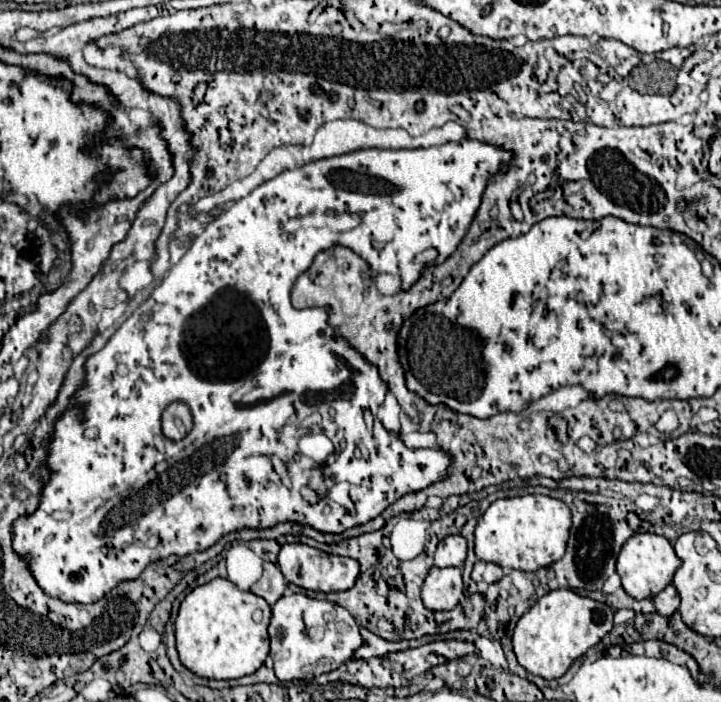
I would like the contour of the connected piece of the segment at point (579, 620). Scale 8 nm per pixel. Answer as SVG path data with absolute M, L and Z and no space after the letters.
M570 589L550 591L516 623L516 629L512 633L512 645L518 663L532 675L544 679L558 679L570 669L570 665L578 657L582 657L590 647L594 647L612 631L612 617L612 609L604 603L580 597Z

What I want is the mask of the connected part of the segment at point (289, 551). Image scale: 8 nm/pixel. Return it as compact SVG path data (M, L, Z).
M286 543L280 553L278 553L278 567L286 581L308 589L308 591L322 591L322 593L338 593L350 589L360 573L360 565L356 559L350 557L338 557L338 555L328 555L318 549L312 549L302 543Z

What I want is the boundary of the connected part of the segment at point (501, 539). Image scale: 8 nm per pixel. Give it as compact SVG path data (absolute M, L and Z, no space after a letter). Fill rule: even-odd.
M524 495L494 501L476 525L476 557L518 571L536 571L558 561L568 543L572 515L566 503L546 495Z

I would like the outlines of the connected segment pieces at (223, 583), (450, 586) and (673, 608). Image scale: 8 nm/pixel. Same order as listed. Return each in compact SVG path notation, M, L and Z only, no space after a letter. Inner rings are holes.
M214 579L196 587L180 605L176 617L176 649L182 665L206 679L238 679L252 675L268 657L270 605L250 593L232 587L228 579Z
M432 567L424 587L422 603L432 611L450 611L462 599L462 569Z
M668 585L664 591L660 591L656 597L654 597L654 607L660 615L664 617L670 617L678 611L678 605L680 605L680 597L676 595L676 589L674 585Z

